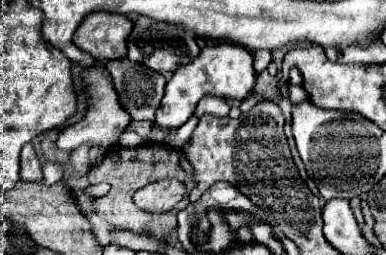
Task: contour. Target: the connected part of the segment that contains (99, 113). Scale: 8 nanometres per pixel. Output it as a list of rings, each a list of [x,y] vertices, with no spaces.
[[[96,65],[94,69],[84,71],[84,85],[86,85],[86,95],[90,99],[90,107],[84,115],[84,119],[72,127],[66,127],[60,137],[58,137],[58,149],[72,153],[84,143],[92,143],[94,147],[112,147],[118,143],[118,137],[124,133],[124,129],[130,123],[130,115],[120,107],[116,91],[112,87],[110,75],[104,71],[102,65]]]

